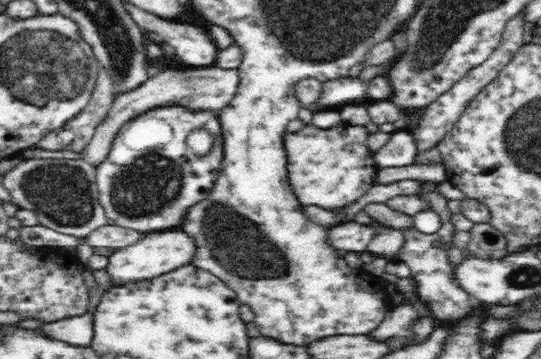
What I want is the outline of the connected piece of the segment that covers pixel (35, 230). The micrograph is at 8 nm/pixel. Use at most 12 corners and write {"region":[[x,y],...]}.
{"region":[[40,224],[22,227],[18,239],[30,246],[75,248],[84,238]]}

